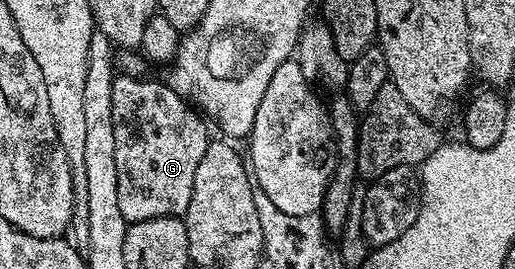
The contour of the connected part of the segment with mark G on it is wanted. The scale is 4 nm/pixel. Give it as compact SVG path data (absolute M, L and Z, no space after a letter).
M121 74L114 78L111 89L111 125L115 125L115 181L119 213L123 213L126 224L164 215L184 216L187 205L191 205L195 169L199 169L199 161L203 161L203 153L207 153L207 145L211 141L204 122L206 120L186 100L169 88L168 82L132 79L129 75Z

